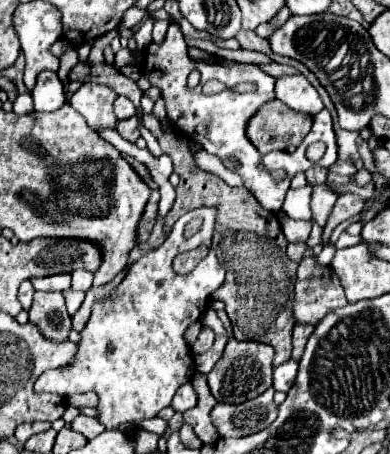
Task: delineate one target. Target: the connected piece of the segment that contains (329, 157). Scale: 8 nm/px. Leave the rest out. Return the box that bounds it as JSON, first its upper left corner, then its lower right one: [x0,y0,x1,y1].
[143,22,337,212]

